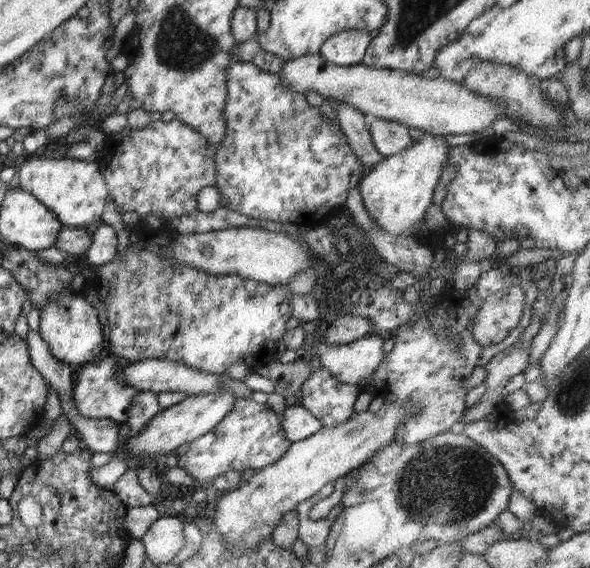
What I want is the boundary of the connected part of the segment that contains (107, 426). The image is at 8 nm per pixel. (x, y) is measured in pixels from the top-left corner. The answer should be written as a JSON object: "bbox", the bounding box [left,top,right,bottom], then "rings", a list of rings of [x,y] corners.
{"bbox":[60,400,120,454],"rings":[[[72,400],[60,401],[62,412],[67,416],[73,432],[81,439],[89,450],[111,454],[119,450],[120,424],[109,419],[92,419],[81,416]]]}

